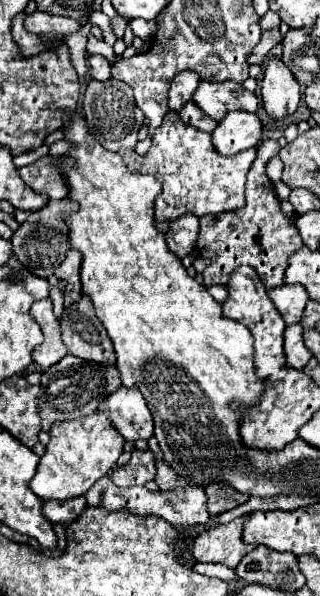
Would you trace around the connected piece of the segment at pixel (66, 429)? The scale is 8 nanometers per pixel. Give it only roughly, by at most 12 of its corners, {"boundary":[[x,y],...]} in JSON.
{"boundary":[[107,413],[51,425],[29,487],[39,499],[85,495],[125,439]]}

